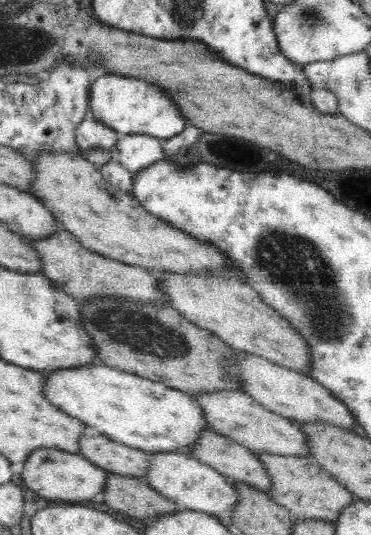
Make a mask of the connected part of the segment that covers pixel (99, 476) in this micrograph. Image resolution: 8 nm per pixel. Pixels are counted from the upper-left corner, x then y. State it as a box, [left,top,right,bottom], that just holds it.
[21,448,108,502]

